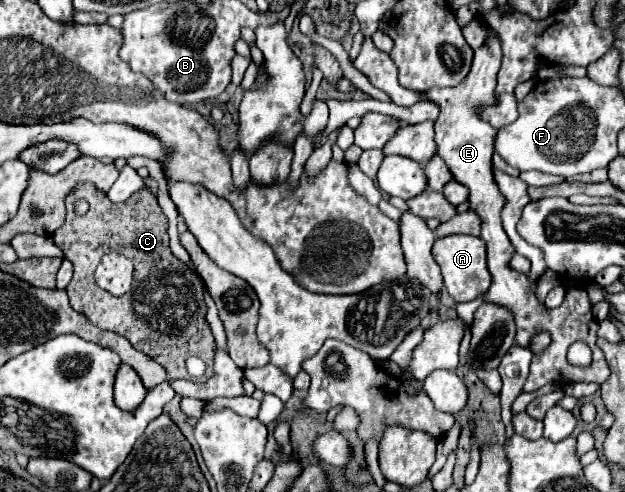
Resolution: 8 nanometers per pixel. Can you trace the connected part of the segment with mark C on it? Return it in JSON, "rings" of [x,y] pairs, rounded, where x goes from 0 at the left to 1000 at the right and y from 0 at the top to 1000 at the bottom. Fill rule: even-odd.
{"rings":[[[122,380],[115,392],[118,396],[106,404],[106,453],[90,470],[90,478],[83,478],[83,490],[118,539],[118,563],[106,587],[115,624],[138,640],[154,665],[192,677],[211,697],[211,705],[237,717],[266,750],[272,770],[314,774],[314,766],[301,762],[294,734],[301,722],[323,726],[333,754],[317,770],[317,778],[333,774],[342,754],[346,697],[330,652],[326,575],[307,547],[301,547],[301,539],[275,518],[269,498],[269,445],[250,409],[250,396],[243,396],[240,384],[227,384],[202,413],[179,413],[163,388],[154,388],[154,380]],[[128,404],[144,417],[134,437],[122,437],[118,429],[118,417]],[[176,510],[202,518],[214,535],[214,575],[205,600],[182,604],[150,571],[157,530]],[[256,575],[269,583],[269,600],[256,596]]]}

